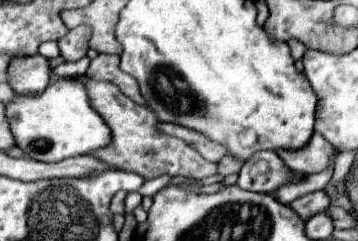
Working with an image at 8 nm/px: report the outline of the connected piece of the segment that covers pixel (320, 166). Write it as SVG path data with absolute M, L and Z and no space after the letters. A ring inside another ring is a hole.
M313 133L313 137L309 139L309 143L301 149L295 151L277 151L277 155L283 159L283 163L297 171L297 173L305 173L305 175L313 175L323 171L329 165L331 159L331 143L327 143L327 139L323 139L323 135Z

